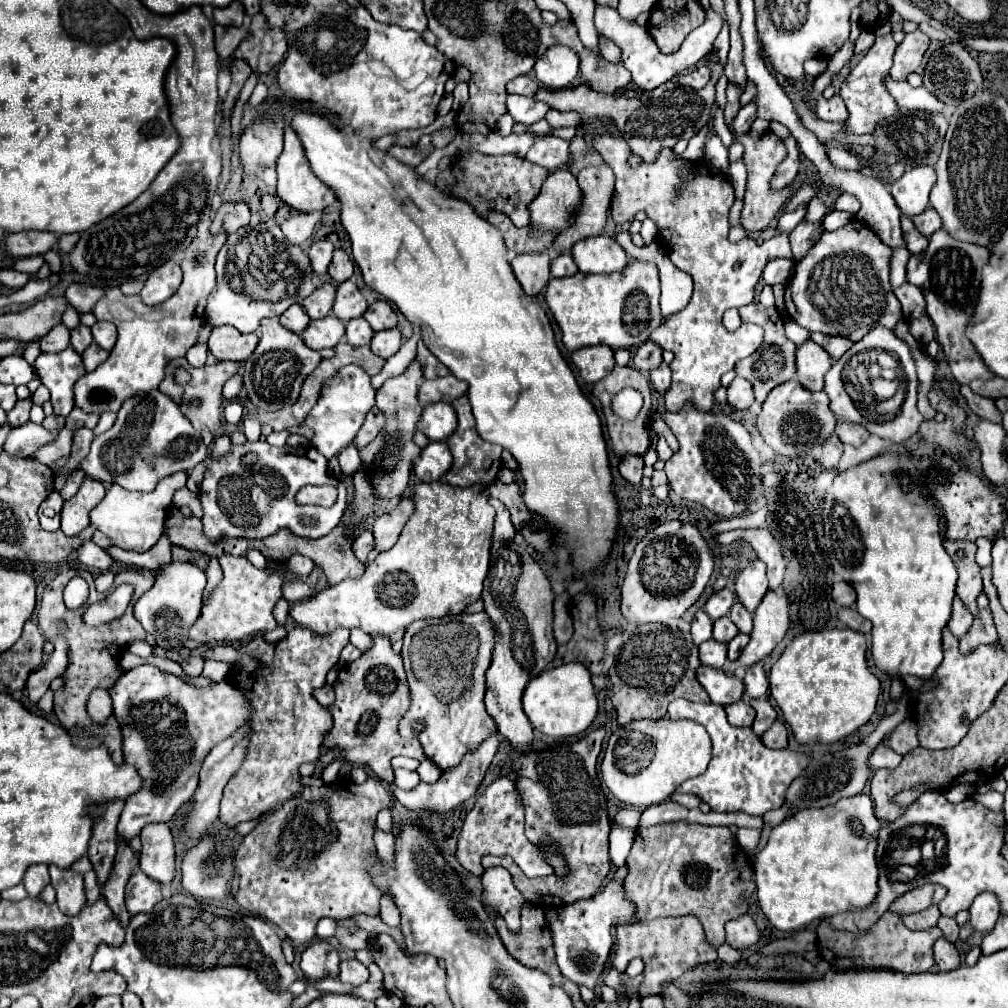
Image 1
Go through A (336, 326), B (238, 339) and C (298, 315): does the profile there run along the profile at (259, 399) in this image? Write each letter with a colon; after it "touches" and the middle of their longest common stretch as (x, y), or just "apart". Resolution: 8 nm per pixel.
A: touches (308, 345)
B: touches (254, 348)
C: touches (286, 328)

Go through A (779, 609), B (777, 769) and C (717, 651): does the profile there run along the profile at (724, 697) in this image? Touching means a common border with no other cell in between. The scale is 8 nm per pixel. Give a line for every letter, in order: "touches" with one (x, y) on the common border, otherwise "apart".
A: touches (727, 673)
B: touches (716, 703)
C: touches (712, 667)

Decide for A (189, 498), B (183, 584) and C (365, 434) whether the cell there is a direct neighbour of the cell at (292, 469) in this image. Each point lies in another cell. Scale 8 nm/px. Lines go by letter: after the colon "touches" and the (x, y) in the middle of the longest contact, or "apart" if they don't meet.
A: touches (200, 506)
B: apart
C: apart

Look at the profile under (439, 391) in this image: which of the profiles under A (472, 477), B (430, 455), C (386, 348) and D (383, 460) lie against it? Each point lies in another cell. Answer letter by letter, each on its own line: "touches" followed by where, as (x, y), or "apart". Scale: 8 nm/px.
A: touches (458, 397)
B: apart
C: apart
D: touches (417, 393)

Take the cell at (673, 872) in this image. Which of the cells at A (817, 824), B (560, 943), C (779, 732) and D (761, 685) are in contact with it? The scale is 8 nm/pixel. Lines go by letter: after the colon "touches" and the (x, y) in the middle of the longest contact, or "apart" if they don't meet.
A: touches (753, 880)
B: touches (628, 902)
C: apart
D: apart

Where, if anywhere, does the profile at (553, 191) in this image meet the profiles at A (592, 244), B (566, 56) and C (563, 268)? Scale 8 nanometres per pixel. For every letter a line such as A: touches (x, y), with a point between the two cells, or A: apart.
A: apart
B: apart
C: apart

